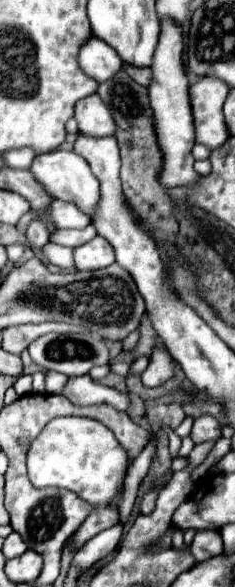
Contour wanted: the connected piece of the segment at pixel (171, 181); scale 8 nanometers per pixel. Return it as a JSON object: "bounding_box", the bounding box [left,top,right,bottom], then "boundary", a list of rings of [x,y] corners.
{"bounding_box":[149,19,197,189],"boundary":[[[165,19],[161,21],[161,37],[157,45],[157,53],[153,57],[153,83],[149,87],[149,101],[153,113],[153,127],[157,135],[157,143],[163,153],[163,167],[159,173],[159,183],[167,189],[177,185],[189,185],[197,181],[197,171],[193,169],[191,149],[195,145],[195,127],[193,113],[189,101],[189,77],[183,67],[183,37],[179,25]]]}

